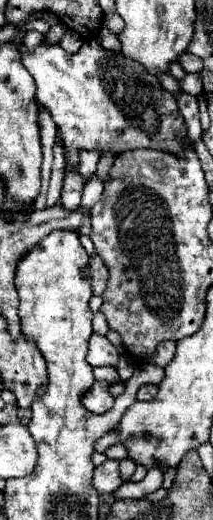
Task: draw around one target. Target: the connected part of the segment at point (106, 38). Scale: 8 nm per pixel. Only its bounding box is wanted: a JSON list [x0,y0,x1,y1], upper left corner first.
[99,25,121,51]

